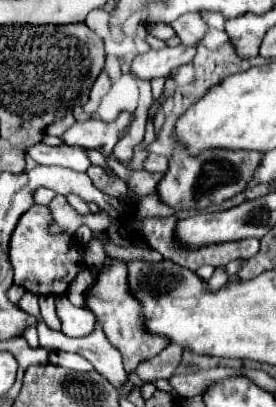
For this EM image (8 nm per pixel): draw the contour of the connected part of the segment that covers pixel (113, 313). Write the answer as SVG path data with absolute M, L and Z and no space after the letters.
M114 261L110 271L98 275L92 289L88 291L88 307L92 309L92 313L96 315L96 319L104 327L104 333L108 335L110 343L114 347L118 347L118 351L122 353L126 373L132 373L142 359L152 359L162 349L166 349L170 345L170 339L164 339L162 335L152 335L146 331L140 301L132 295L132 291L128 291L128 267L126 267L126 263Z

